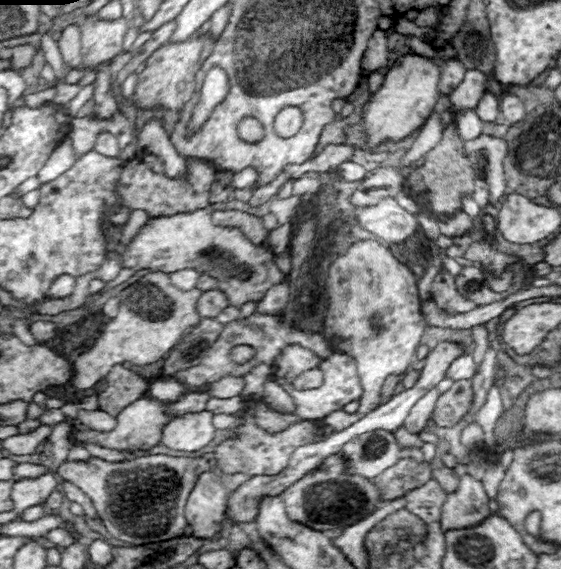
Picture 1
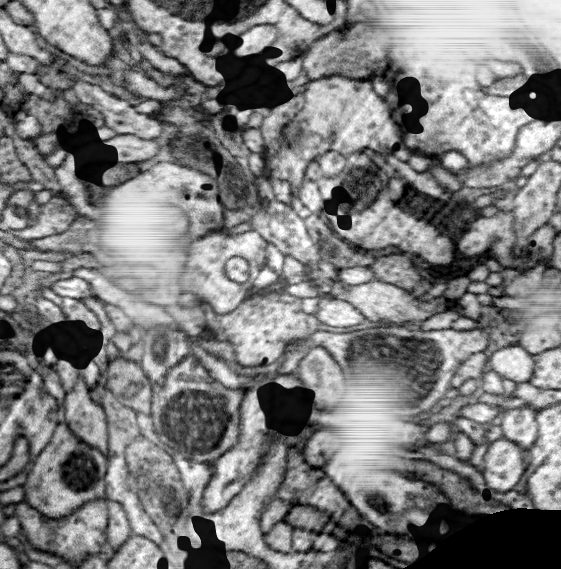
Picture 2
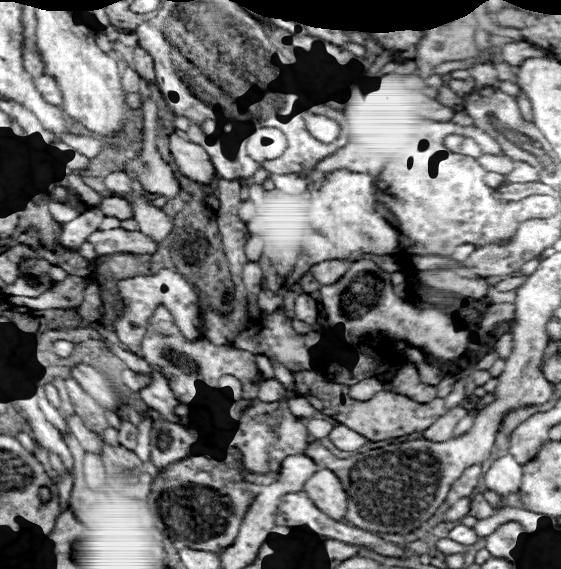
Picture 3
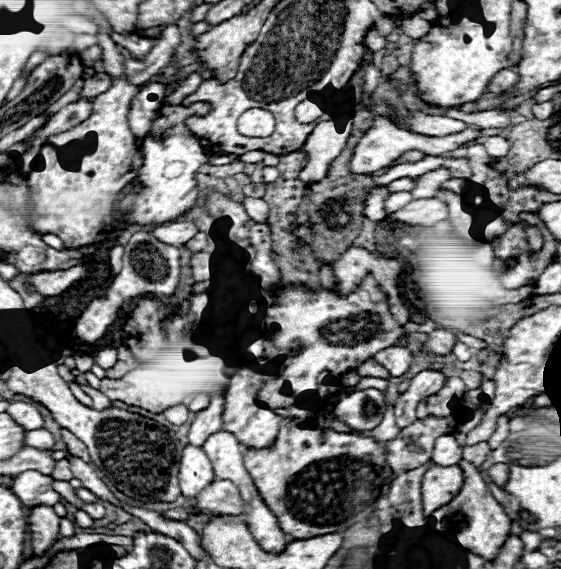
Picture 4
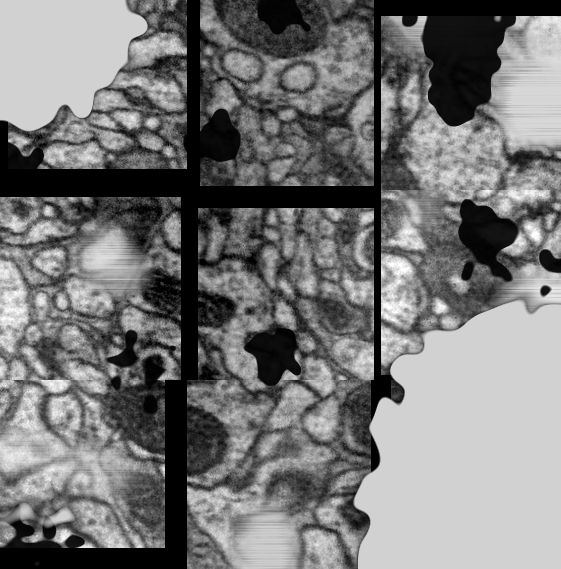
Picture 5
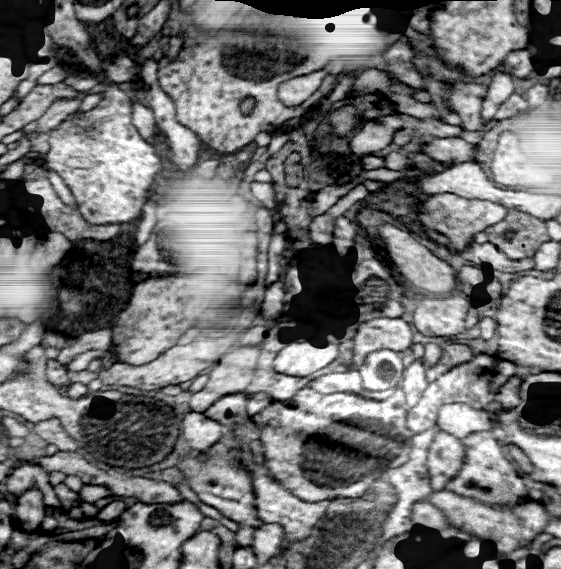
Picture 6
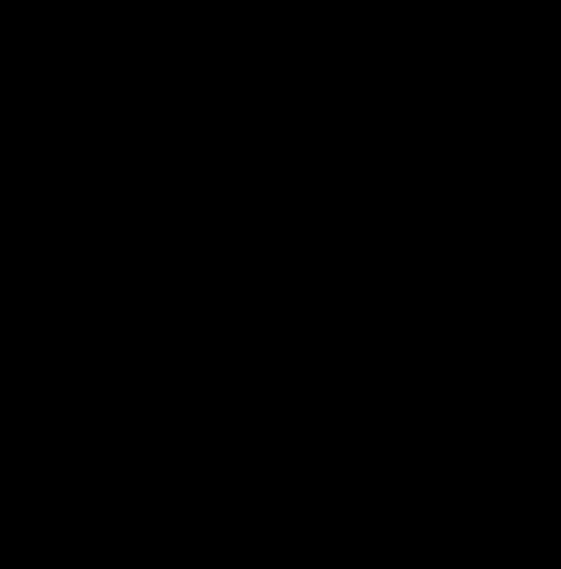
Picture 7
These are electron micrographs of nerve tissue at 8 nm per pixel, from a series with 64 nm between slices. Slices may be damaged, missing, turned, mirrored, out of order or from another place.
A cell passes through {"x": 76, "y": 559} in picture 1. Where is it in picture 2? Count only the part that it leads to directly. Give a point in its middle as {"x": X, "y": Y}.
{"x": 472, "y": 429}

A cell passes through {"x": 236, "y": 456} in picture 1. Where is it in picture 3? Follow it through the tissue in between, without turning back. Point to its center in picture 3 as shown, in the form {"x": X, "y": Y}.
{"x": 268, "y": 434}

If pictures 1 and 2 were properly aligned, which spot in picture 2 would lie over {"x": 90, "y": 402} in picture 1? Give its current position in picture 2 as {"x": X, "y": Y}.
{"x": 434, "y": 280}

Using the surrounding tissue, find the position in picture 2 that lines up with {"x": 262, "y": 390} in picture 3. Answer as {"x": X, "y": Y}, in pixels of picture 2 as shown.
{"x": 267, "y": 269}

